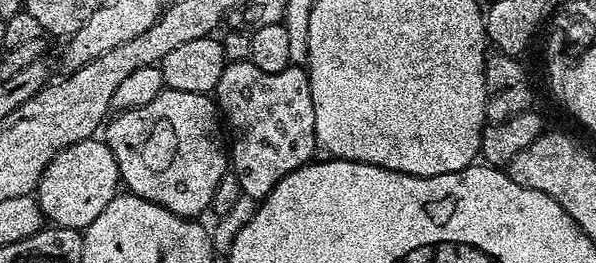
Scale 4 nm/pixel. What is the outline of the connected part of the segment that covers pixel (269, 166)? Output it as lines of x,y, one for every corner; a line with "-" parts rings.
250,61
247,62
225,62
224,72
218,81
214,92
214,102
222,116
223,122
226,124
227,130
233,131
236,136
230,139
230,171
231,174
238,177
238,185
241,192
249,195
254,200
265,199
272,190
274,185
278,185
278,181
282,181
282,177
286,177
286,173
294,173
299,167
305,167
307,163
313,162
315,151
318,151
316,142
316,130
314,129
314,101
310,93
310,81
308,80
307,70
303,66
289,65
286,69
282,69
278,73
266,73
262,69
258,69
258,65
254,65

